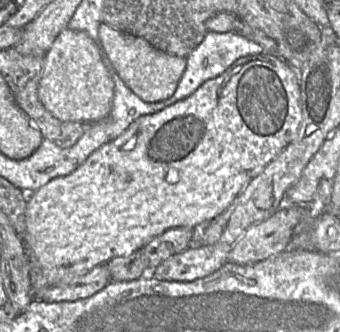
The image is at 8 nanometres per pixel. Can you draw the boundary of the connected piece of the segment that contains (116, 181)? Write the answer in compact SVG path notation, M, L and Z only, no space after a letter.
M261 52L239 58L221 75L204 82L189 97L161 111L136 119L124 133L94 151L69 175L54 178L40 189L27 193L26 231L23 242L33 265L38 267L48 284L63 285L113 258L131 255L169 229L179 227L193 229L221 214L244 187L297 136L302 118L299 71L300 69L295 69L276 54Z

